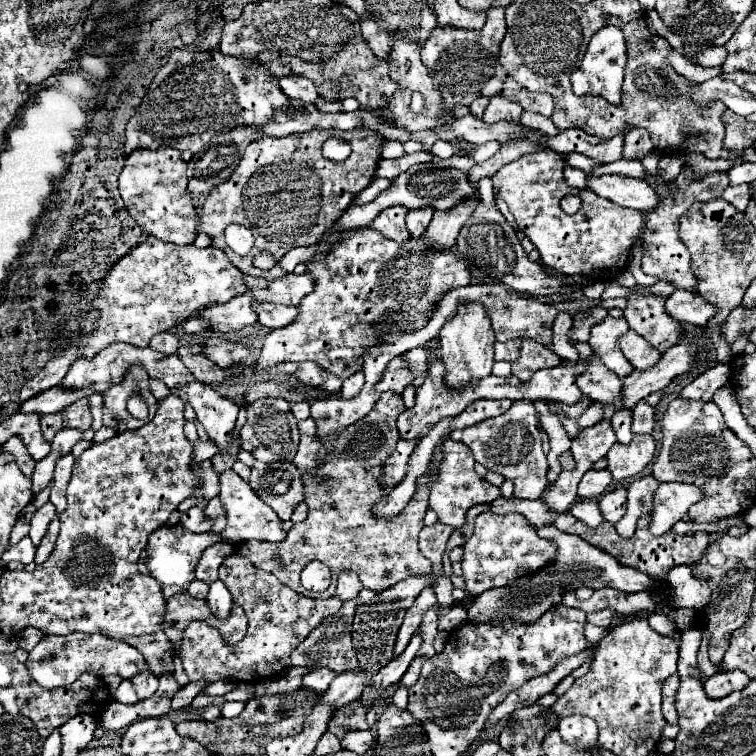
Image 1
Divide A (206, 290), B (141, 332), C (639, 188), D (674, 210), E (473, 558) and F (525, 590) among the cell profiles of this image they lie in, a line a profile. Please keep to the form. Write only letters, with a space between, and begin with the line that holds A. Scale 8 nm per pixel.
A B
C
D
E
F

